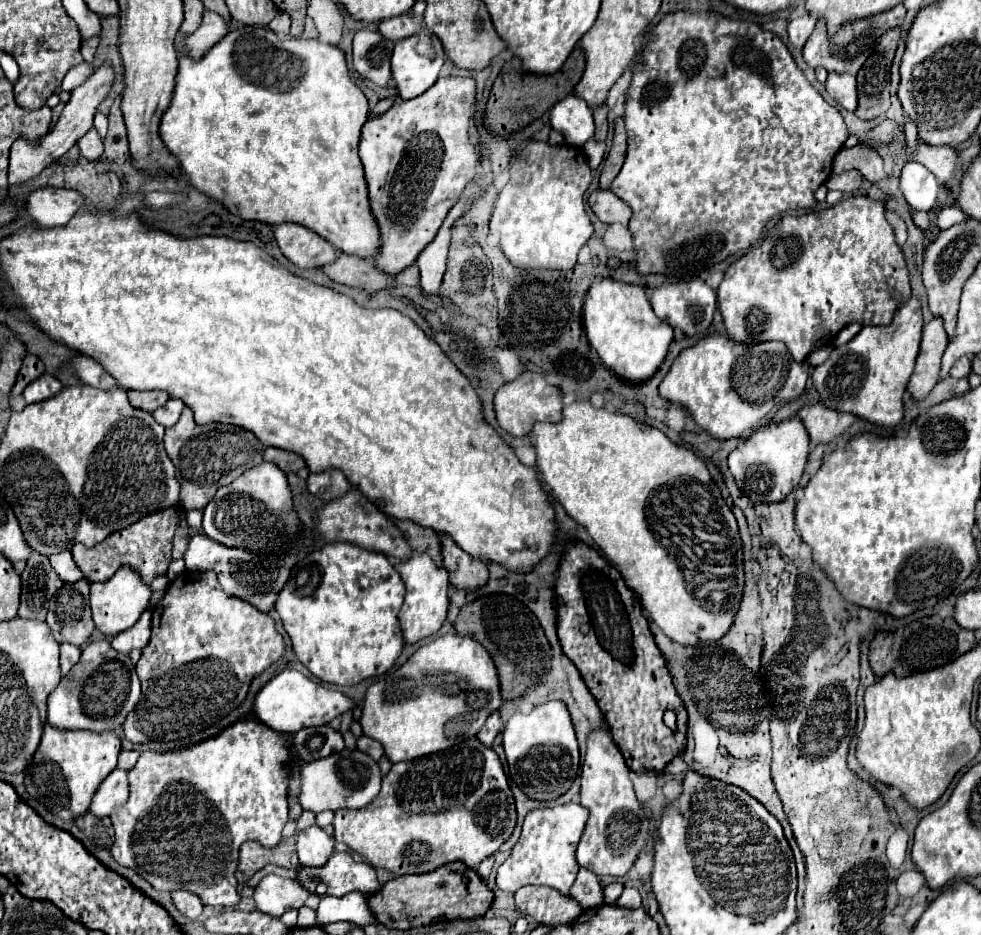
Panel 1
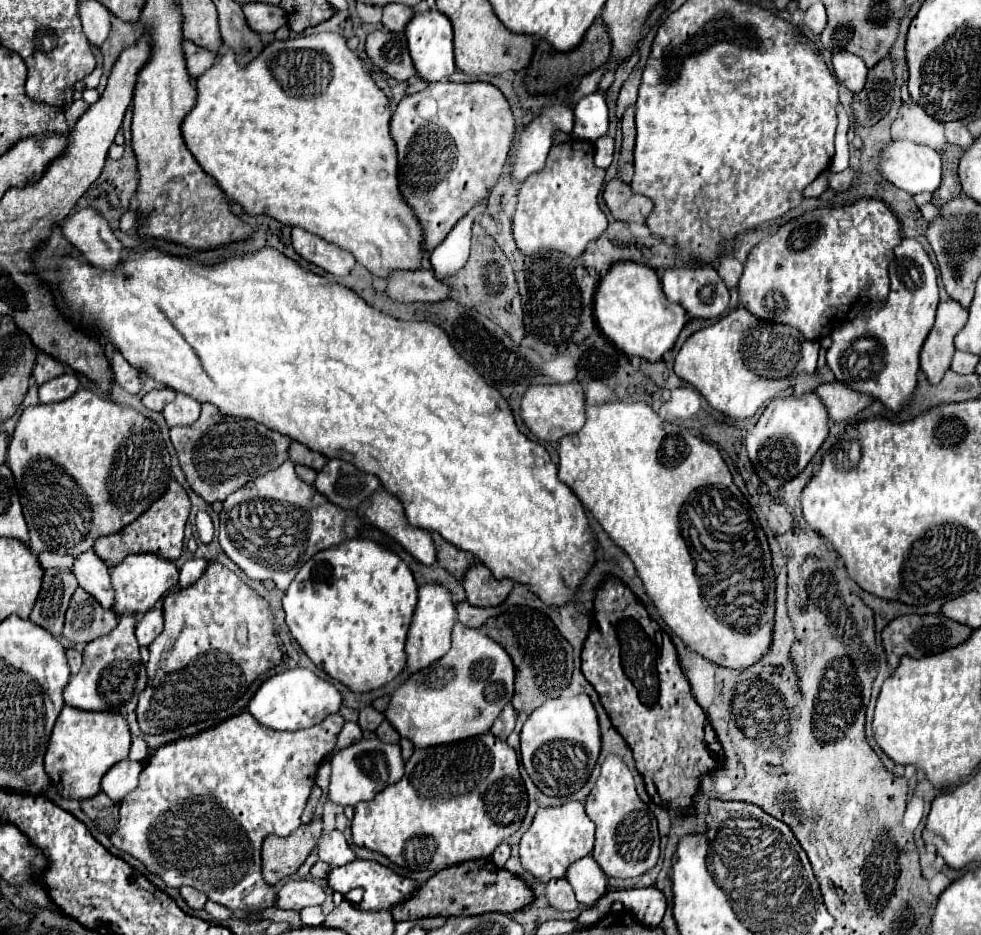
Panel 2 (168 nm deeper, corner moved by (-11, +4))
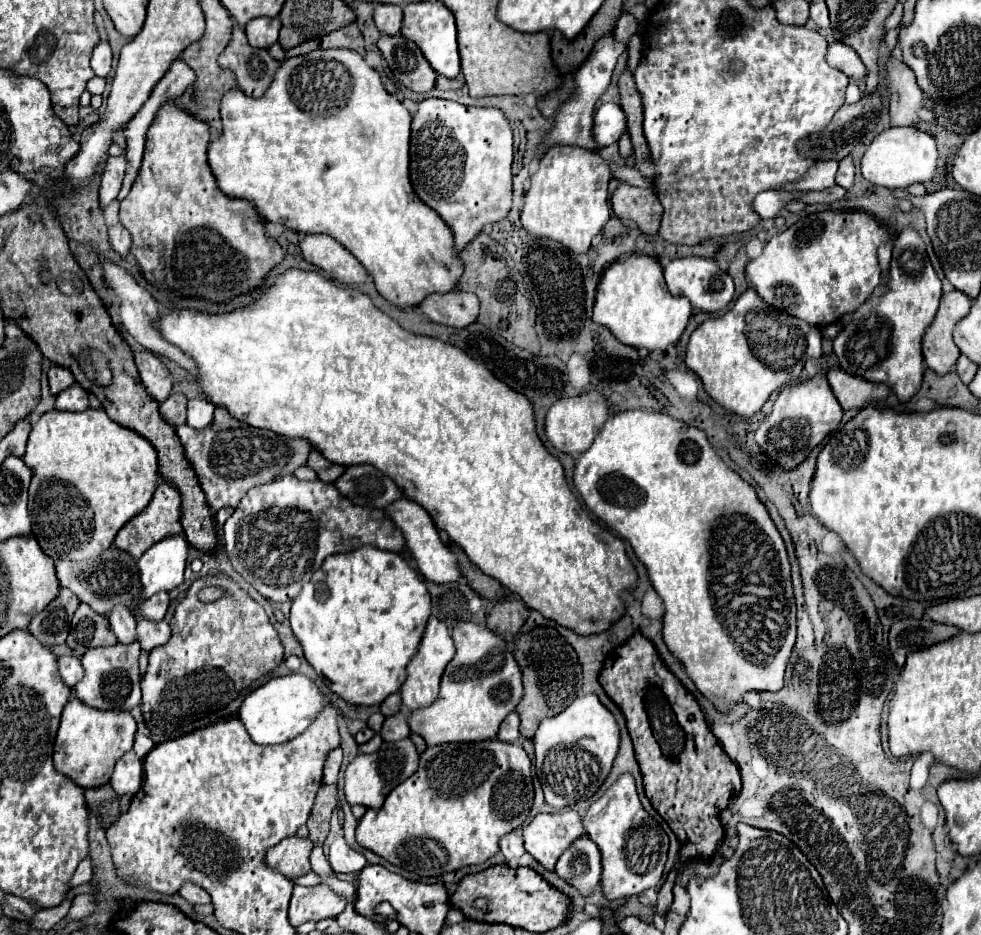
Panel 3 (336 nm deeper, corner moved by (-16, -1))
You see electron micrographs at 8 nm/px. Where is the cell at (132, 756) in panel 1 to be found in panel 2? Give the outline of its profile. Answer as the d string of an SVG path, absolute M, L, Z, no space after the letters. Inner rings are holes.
M133 737L133 745L131 745L129 759L131 759L131 761L145 761L147 755L149 755L147 743L145 743L141 737Z

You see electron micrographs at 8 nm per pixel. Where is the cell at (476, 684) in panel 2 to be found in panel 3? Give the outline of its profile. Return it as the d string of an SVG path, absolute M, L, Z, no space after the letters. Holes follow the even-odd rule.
M458 622L450 630L450 636L456 646L456 656L444 670L438 700L424 710L412 712L408 718L410 730L420 734L428 746L496 738L500 722L516 710L524 696L522 670L510 646L500 636L474 622Z

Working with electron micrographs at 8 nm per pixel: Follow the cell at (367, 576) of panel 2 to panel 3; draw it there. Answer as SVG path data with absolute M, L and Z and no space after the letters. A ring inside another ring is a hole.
M364 546L346 554L328 556L312 580L304 584L290 610L290 626L302 644L308 664L316 670L316 674L322 672L332 682L330 690L334 694L358 706L380 704L386 696L400 690L406 680L406 666L418 652L428 618L430 594L424 578L398 554L376 546Z

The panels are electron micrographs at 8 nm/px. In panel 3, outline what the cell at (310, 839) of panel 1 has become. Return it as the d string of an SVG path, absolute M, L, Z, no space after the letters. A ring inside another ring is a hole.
M344 838L334 840L334 844L330 846L328 852L328 860L334 872L360 872L368 862L364 858L364 854L352 850Z

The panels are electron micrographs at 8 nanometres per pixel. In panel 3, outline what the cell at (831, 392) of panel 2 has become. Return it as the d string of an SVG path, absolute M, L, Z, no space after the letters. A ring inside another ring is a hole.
M842 368L828 370L828 382L844 410L864 408L890 394L890 388L886 384L868 382L860 376L852 376L852 374L844 372Z

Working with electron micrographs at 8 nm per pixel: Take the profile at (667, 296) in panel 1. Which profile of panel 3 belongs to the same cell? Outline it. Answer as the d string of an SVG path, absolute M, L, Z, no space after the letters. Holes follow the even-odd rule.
M688 256L688 258L674 258L664 268L664 278L668 284L668 290L674 296L686 296L692 306L706 310L706 312L718 312L730 304L734 298L734 282L728 272L720 270L718 264L710 258L700 256Z

